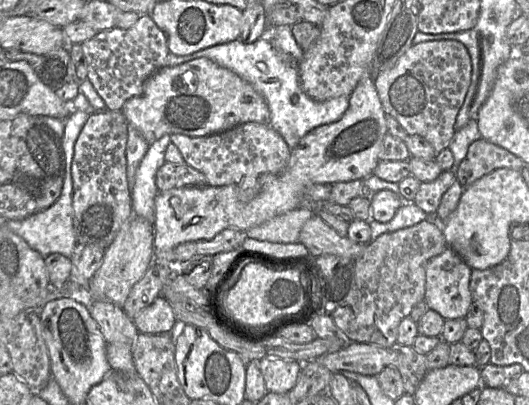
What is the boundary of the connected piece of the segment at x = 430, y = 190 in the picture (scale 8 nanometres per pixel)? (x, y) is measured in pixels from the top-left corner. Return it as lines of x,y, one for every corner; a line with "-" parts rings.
455,170
443,171
435,180
420,184
413,202
429,216
435,216
442,196
456,179

